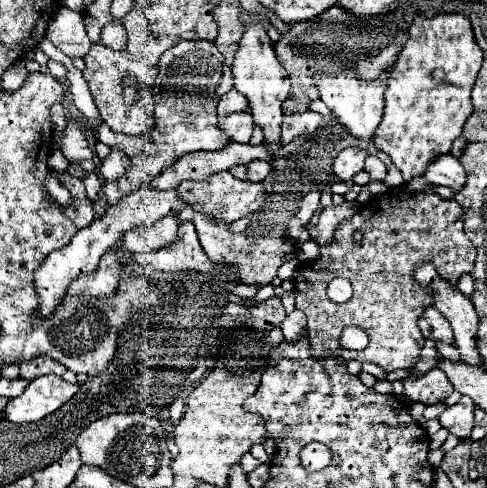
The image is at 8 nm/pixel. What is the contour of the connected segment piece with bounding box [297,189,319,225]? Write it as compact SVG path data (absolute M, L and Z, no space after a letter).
M313 189L313 191L307 193L305 199L303 199L303 205L301 205L299 213L297 213L299 221L301 221L303 225L307 225L307 223L311 221L311 217L313 217L313 213L315 213L317 207L319 207L319 191Z

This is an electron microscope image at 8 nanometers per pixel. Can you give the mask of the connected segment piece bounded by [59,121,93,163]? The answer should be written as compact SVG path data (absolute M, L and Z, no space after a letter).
M69 121L65 127L65 139L59 145L59 149L63 151L63 155L71 161L71 163L79 163L83 159L91 159L93 151L89 149L83 133L79 131L79 125L75 121Z

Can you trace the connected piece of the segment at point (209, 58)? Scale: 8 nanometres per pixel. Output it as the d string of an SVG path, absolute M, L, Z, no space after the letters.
M181 41L165 51L159 59L159 73L153 85L155 99L155 129L151 139L159 145L155 161L141 161L141 157L131 159L131 169L123 179L105 181L103 193L109 205L119 203L125 195L145 187L145 181L151 181L163 167L171 165L177 157L193 151L217 151L227 145L225 135L217 125L217 103L225 91L233 87L231 69L225 65L223 55L217 51L211 41Z

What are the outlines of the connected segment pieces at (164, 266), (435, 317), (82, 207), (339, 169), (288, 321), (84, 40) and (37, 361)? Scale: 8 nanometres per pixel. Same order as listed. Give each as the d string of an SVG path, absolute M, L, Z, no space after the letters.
M193 223L179 225L177 239L155 253L137 253L133 255L135 263L147 265L157 271L197 271L197 273L209 273L213 271L213 263L205 255Z
M433 305L425 307L425 311L421 313L417 325L419 325L423 337L453 343L453 331L451 331L451 327L449 327L449 321L447 321Z
M51 169L50 173L59 183L63 183L71 191L71 195L73 195L73 203L69 207L65 207L65 213L69 215L69 219L73 223L77 223L79 229L87 227L95 219L95 211L93 211L87 195L85 195L83 183L77 181L77 177L73 177L69 171L58 173L55 169Z
M349 147L349 149L343 149L337 157L335 157L335 163L333 163L333 171L339 179L343 181L351 181L355 173L359 173L363 169L363 161L365 161L367 153L363 149L355 149L355 147Z
M295 309L293 313L289 313L289 315L283 319L281 329L283 329L283 335L285 335L287 341L297 339L297 337L307 329L305 313L301 313L301 309Z
M59 7L47 27L47 39L63 51L67 57L85 57L91 47L91 39L85 33L83 15Z
M35 357L31 361L25 361L19 365L21 371L19 371L19 377L25 379L25 381L31 381L39 375L49 375L49 373L55 373L55 375L63 375L67 371L65 365L61 363L53 363L53 359L47 359L47 357Z

